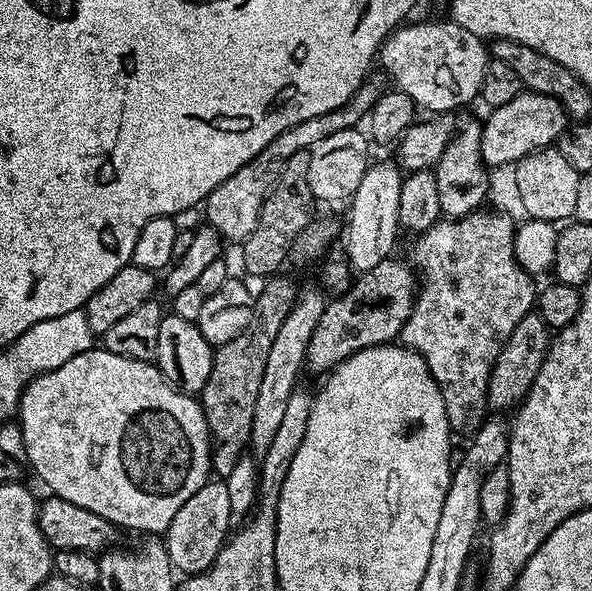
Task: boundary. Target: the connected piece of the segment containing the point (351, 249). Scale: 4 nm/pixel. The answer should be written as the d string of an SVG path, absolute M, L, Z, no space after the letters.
M372 163L368 166L349 201L351 209L347 212L347 224L345 220L345 236L347 232L345 259L356 273L373 270L377 262L388 259L394 253L391 251L395 248L395 239L401 236L399 207L404 173L394 163L392 164Z

